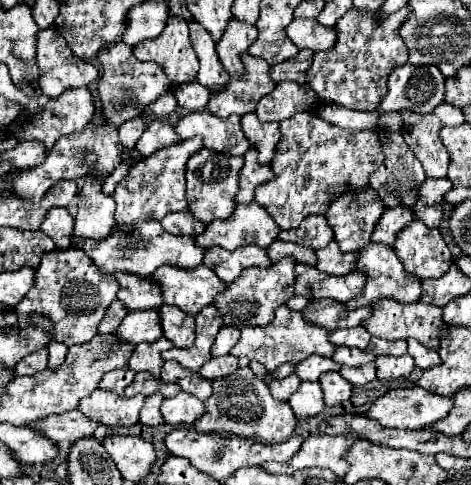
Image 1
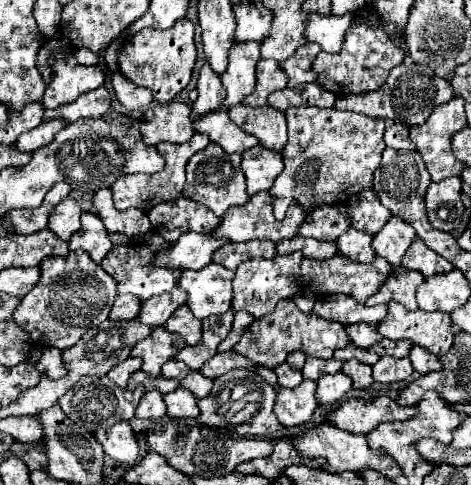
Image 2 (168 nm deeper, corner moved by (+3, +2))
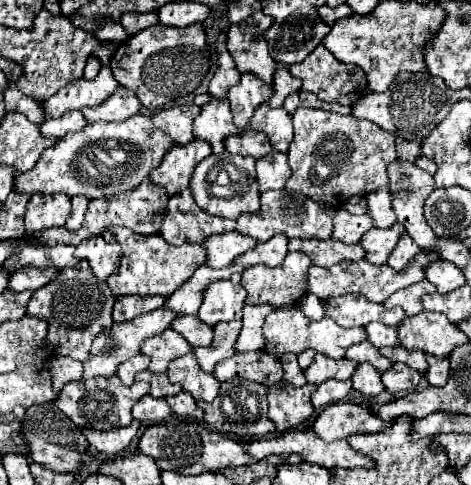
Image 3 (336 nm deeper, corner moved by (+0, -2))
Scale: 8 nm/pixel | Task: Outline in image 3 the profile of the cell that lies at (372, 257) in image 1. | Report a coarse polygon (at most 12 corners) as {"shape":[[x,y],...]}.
{"shape":[[430,281],[398,289],[384,301],[386,309],[402,307],[406,315],[422,311],[420,297],[434,293]]}

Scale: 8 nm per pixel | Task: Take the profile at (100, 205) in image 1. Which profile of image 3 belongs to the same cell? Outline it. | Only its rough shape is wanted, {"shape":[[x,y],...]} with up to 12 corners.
{"shape":[[102,235],[76,245],[100,281],[120,263],[120,245],[106,245]]}

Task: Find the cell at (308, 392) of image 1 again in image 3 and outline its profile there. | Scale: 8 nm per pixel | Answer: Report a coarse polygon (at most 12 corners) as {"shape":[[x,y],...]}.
{"shape":[[316,385],[268,387],[268,417],[280,433],[308,421]]}

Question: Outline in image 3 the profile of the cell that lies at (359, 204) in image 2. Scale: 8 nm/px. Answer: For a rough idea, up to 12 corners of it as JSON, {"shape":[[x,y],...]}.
{"shape":[[388,187],[368,193],[368,215],[374,227],[394,225]]}

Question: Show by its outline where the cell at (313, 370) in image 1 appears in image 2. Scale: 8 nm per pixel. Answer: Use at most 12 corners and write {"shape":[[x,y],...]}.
{"shape":[[307,357],[303,377],[317,381],[341,371],[343,361]]}

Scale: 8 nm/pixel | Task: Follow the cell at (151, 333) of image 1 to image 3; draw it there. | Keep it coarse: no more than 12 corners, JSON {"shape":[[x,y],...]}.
{"shape":[[202,265],[164,305],[178,315],[196,315],[202,289],[216,279],[242,273],[238,265]]}

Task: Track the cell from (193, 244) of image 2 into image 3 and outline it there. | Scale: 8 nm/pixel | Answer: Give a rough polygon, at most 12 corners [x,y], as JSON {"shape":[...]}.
{"shape":[[232,233],[206,237],[206,265],[228,267],[256,241]]}

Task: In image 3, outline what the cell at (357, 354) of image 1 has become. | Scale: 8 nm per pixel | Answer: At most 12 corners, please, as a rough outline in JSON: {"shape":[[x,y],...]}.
{"shape":[[368,341],[352,345],[346,359],[368,361],[380,373],[392,367]]}

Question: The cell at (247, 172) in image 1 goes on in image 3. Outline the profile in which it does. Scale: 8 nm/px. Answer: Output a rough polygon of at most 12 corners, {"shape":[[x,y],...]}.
{"shape":[[286,153],[256,161],[260,191],[282,189],[292,175]]}

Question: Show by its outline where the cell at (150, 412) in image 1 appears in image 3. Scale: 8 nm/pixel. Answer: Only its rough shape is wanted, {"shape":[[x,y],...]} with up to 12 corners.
{"shape":[[144,395],[132,409],[142,423],[164,423],[172,409],[166,399]]}

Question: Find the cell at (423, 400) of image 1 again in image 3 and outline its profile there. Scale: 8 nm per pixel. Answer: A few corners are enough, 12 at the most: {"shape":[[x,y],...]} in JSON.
{"shape":[[356,403],[328,405],[314,423],[324,441],[378,433],[382,421]]}

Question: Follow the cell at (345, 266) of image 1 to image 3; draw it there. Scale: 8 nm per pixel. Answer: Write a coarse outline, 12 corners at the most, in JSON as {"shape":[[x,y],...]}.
{"shape":[[400,223],[360,239],[364,259],[384,265],[402,233]]}

